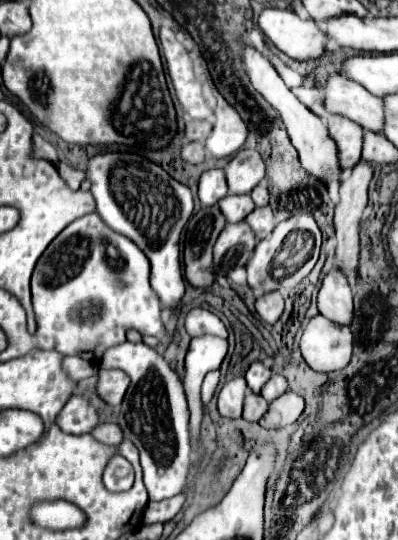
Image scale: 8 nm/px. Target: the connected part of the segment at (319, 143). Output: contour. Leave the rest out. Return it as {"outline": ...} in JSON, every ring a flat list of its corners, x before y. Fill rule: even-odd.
{"outline":[[244,45,242,65,244,65,244,71,246,71,252,87,266,99,266,103,270,103,278,111,278,115,280,115,280,119,288,131,288,137,300,155,302,167,310,175,316,175,324,183,338,181,340,179,340,167,338,167,338,157,336,157,336,143,332,141,332,137,328,137,328,129,320,121,320,117,314,115,306,105,302,105,298,101,298,97,284,85,284,81,280,79,280,75,272,67,272,63,262,53,258,53,254,47]]}

